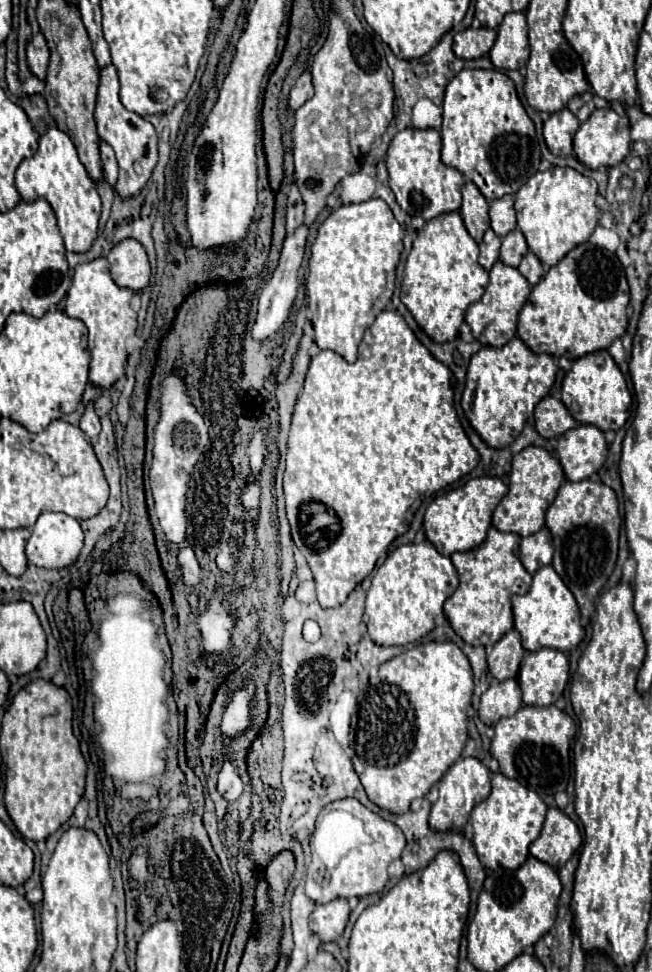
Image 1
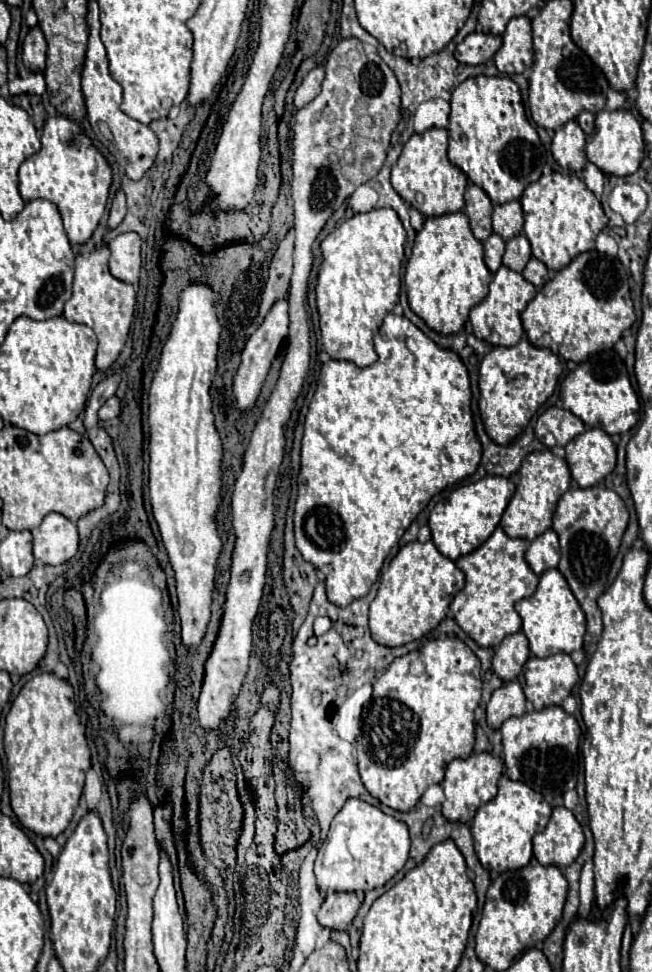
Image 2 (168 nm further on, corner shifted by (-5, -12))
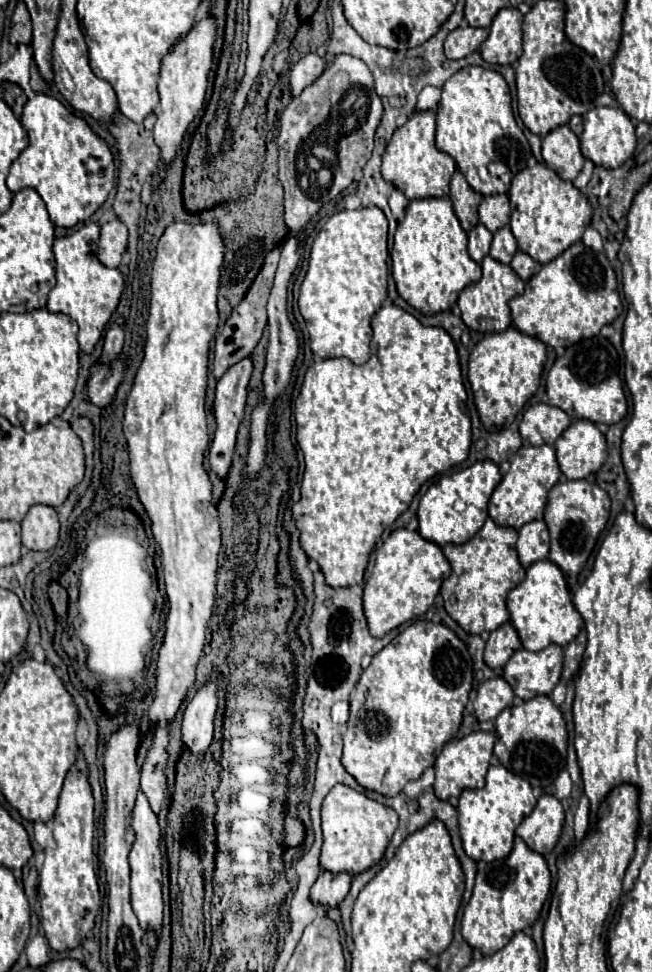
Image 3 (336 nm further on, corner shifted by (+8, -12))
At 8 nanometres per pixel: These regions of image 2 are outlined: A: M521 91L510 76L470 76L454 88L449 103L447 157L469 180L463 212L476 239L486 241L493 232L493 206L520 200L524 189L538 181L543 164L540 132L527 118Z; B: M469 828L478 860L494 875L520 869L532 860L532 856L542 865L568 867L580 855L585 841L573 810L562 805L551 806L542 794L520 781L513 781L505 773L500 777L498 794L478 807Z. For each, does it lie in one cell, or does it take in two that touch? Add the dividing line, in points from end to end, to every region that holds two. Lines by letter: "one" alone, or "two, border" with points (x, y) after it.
A: two, border (469, 181), (471, 180), (479, 186), (493, 205)
B: two, border (553, 806), (545, 827), (531, 838), (533, 855)

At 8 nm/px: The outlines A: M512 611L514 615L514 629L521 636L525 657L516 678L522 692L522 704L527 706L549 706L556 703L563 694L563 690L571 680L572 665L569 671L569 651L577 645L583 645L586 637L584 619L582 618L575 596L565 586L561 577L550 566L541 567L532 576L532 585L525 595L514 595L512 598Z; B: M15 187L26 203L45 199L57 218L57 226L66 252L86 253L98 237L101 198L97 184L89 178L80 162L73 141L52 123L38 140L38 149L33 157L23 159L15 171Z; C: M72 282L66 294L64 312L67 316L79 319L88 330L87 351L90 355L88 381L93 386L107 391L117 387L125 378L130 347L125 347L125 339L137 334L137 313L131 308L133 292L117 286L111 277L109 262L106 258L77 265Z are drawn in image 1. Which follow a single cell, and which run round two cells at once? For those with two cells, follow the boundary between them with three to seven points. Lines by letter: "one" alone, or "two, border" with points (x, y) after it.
A: two, border (526, 652), (547, 647), (556, 648), (568, 655)
B: one
C: one

